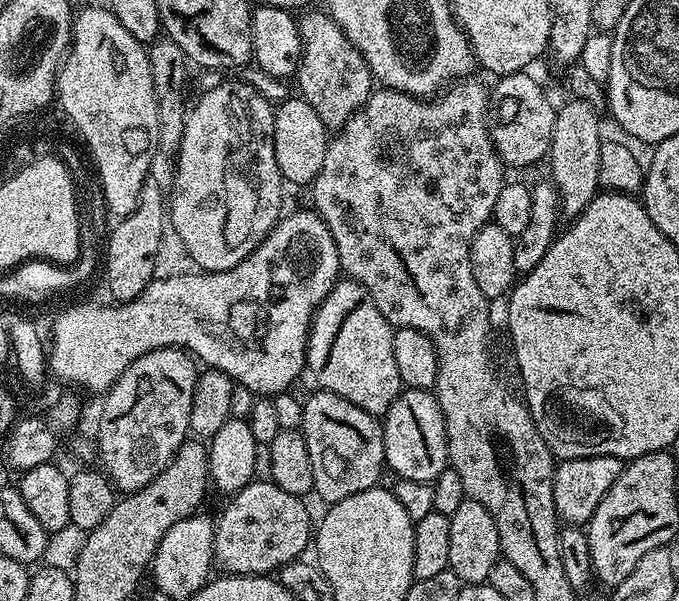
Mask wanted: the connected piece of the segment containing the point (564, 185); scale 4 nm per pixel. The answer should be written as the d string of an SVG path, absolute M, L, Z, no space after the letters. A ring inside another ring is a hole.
M572 98L569 104L559 105L554 118L554 134L546 164L552 167L550 179L560 195L560 211L565 217L575 218L586 210L586 206L598 194L599 178L600 115L597 109L579 98Z

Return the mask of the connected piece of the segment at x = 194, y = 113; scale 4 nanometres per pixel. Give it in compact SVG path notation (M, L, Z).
M228 78L221 79L218 86L207 89L203 95L204 97L197 104L193 103L191 105L188 114L182 146L174 160L174 163L176 163L176 189L170 192L170 199L166 204L166 212L170 217L170 228L177 231L179 238L182 238L195 267L206 272L221 272L222 270L230 270L234 266L238 266L238 262L246 259L270 234L270 230L277 220L281 219L282 211L280 212L280 207L284 204L286 181L280 175L278 162L274 154L274 122L276 121L276 114L273 101L266 99L257 88L252 87L251 83L244 81L243 84L240 80L228 80Z

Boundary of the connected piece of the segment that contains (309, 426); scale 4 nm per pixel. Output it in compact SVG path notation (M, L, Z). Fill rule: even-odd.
M313 391L309 400L303 401L304 413L299 431L306 438L306 450L310 450L310 466L314 466L314 492L329 505L337 504L342 498L350 498L350 494L358 494L362 490L377 487L379 476L386 469L384 462L384 429L377 417L371 416L366 410L354 406L346 398L333 392Z

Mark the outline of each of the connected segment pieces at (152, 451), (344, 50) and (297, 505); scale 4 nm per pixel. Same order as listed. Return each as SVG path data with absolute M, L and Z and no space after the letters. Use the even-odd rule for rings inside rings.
M159 348L153 352L142 354L133 362L133 364L119 376L108 389L106 395L103 397L104 409L100 412L100 429L94 435L94 448L98 453L98 460L102 465L103 471L106 473L109 480L121 493L127 494L130 492L137 492L142 486L146 486L154 479L158 473L161 472L165 466L176 457L176 451L180 445L184 443L186 437L189 435L188 423L190 422L190 402L194 398L194 386L196 385L196 377L198 375L198 364L195 359L183 348Z
M327 11L307 12L298 20L300 63L296 65L294 83L300 87L299 95L304 101L314 106L314 114L322 118L325 128L340 130L372 95L372 71L370 66L366 66L366 58L362 58L354 42L346 38Z
M254 479L246 487L238 490L234 495L229 499L228 505L224 508L224 513L221 516L218 516L218 519L215 521L215 536L213 538L213 550L214 550L214 560L217 565L224 567L223 571L225 573L231 574L233 576L266 576L272 573L275 573L277 570L284 567L286 564L291 564L293 560L299 560L305 555L304 551L309 551L310 545L314 540L314 516L308 513L308 508L304 505L305 501L299 496L294 494L286 494L286 490L282 490L276 484L272 483L271 479L269 480L260 480Z

